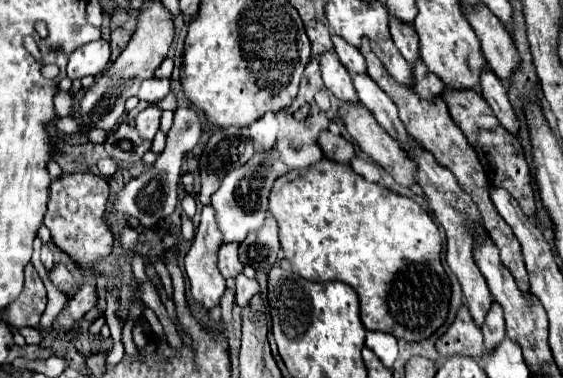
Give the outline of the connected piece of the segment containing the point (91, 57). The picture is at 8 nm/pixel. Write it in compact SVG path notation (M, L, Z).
M104 39L78 47L68 61L68 77L82 79L84 75L98 75L110 61L110 43Z

